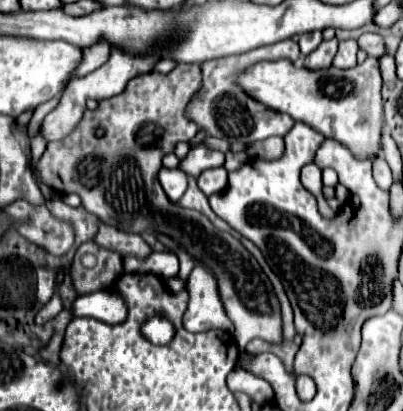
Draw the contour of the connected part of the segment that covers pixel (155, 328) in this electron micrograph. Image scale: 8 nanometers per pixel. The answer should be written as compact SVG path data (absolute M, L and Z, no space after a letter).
M157 313L143 323L141 333L153 345L167 345L175 337L175 327L163 313Z

